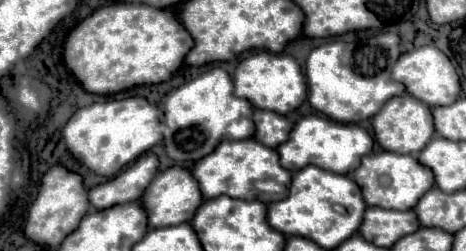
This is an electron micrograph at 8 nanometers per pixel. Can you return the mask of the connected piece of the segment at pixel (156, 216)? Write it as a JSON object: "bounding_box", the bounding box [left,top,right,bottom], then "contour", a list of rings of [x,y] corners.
{"bounding_box":[143,166,203,228],"contour":[[[171,166],[171,168],[159,172],[153,178],[151,186],[143,194],[143,206],[149,212],[149,226],[151,228],[175,226],[175,224],[183,224],[187,220],[193,220],[201,202],[203,202],[203,194],[199,190],[197,180],[193,178],[193,174],[187,168],[181,168],[181,166]]]}

